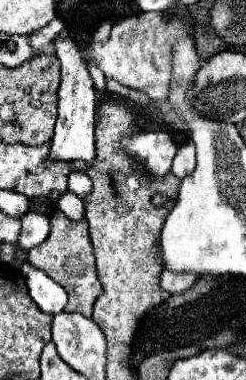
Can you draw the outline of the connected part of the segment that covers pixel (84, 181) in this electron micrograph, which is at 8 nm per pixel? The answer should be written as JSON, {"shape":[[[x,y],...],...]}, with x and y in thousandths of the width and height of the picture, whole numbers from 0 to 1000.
{"shape":[[[301,447],[301,453],[276,463],[276,500],[301,505],[309,516],[341,521],[341,516],[374,500],[374,479],[366,479],[366,468],[358,468],[341,453]]]}

